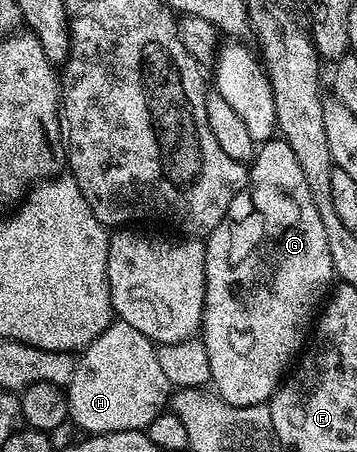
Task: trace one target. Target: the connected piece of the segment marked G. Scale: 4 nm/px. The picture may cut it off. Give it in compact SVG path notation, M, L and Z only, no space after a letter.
M272 140L258 147L249 166L247 189L233 196L233 204L229 204L229 212L221 220L221 224L217 224L217 228L213 228L213 232L207 235L203 251L205 252L205 308L203 309L201 340L205 344L205 352L209 352L210 385L218 397L234 406L262 406L270 403L271 395L279 389L288 373L286 372L287 365L291 361L294 363L300 357L299 349L306 342L308 345L317 311L324 299L328 297L329 287L333 282L329 244L325 241L325 228L321 225L321 216L317 216L317 207L313 204L309 184L305 184L305 172L301 172L301 164L297 164L297 156L293 156L293 148L289 148L287 142Z

